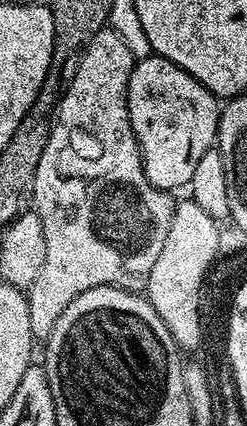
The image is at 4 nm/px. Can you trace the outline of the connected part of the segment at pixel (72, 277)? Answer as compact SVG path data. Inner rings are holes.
M104 26L97 34L93 34L93 38L87 43L87 48L79 57L79 65L75 67L73 78L64 87L63 94L59 97L58 105L53 113L51 133L47 139L45 150L41 150L41 162L37 162L37 174L33 178L33 194L31 195L33 211L40 216L45 236L45 260L36 280L25 292L29 306L31 334L36 341L46 341L57 318L61 318L61 314L65 314L65 306L69 306L69 302L73 302L73 298L77 298L85 290L111 284L115 288L125 288L128 292L142 293L149 282L149 270L153 270L153 262L157 262L157 257L161 255L161 250L165 246L165 234L169 234L169 222L173 222L177 200L176 197L171 197L174 195L170 191L154 188L143 173L143 156L139 153L139 143L133 134L131 119L127 117L127 87L136 63L135 56L129 54L129 46L125 46L125 42L121 42L121 38L111 27Z

